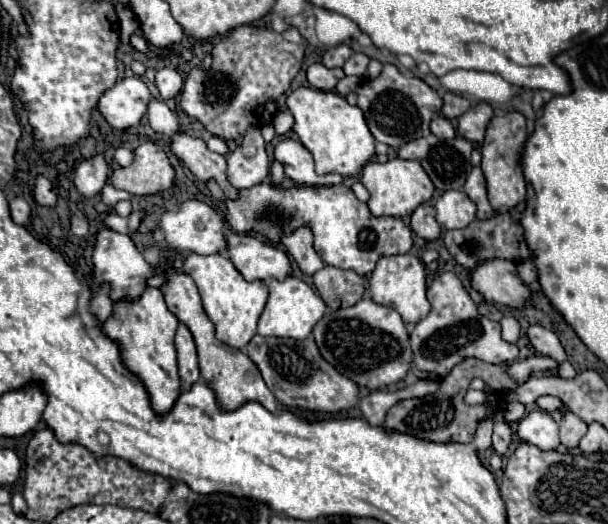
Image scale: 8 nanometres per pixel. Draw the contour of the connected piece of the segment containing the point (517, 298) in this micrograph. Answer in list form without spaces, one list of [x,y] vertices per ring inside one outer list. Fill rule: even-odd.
[[[483,261],[471,275],[471,285],[493,303],[513,309],[523,309],[533,297],[533,291],[519,279],[513,261]]]

